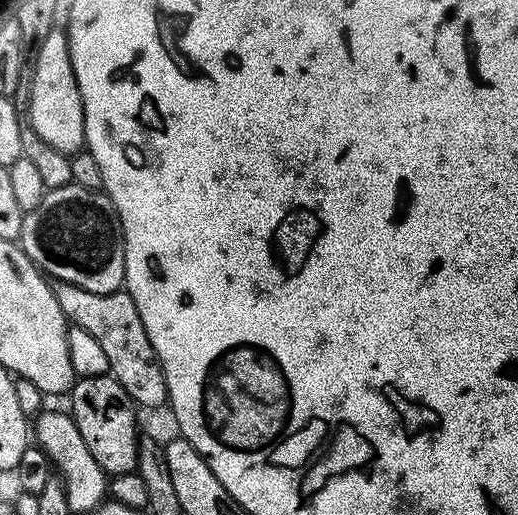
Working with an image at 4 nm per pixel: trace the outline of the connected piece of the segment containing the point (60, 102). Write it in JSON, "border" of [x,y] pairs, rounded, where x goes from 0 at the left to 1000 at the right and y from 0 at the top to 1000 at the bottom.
{"border":[[[100,56],[81,72],[79,83],[68,93],[71,117],[62,117],[66,134],[66,163],[60,165],[60,243],[68,243],[68,258],[91,274],[106,289],[114,289],[129,303],[143,303],[164,285],[164,221],[156,202],[153,165],[145,157],[145,142],[137,126],[137,103],[133,101],[133,70],[124,58]]]}

